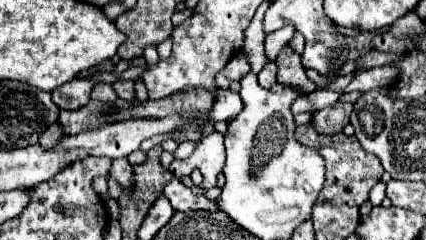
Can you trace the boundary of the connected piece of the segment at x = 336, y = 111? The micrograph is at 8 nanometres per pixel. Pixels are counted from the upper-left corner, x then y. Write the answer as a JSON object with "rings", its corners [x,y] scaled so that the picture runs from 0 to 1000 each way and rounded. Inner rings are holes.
{"rings":[[[782,429],[749,471],[735,479],[735,538],[749,563],[791,563],[819,513],[819,479],[829,463],[824,429]]]}

